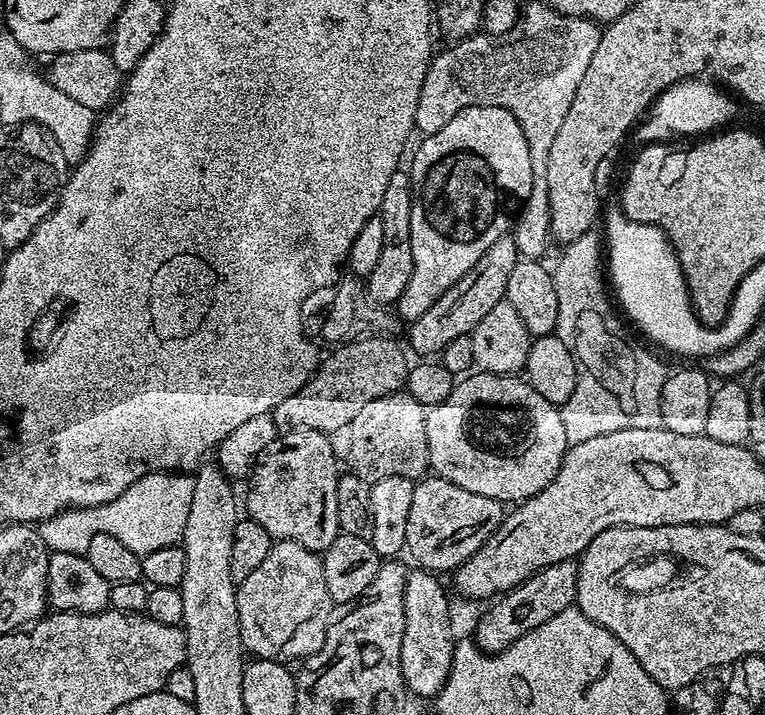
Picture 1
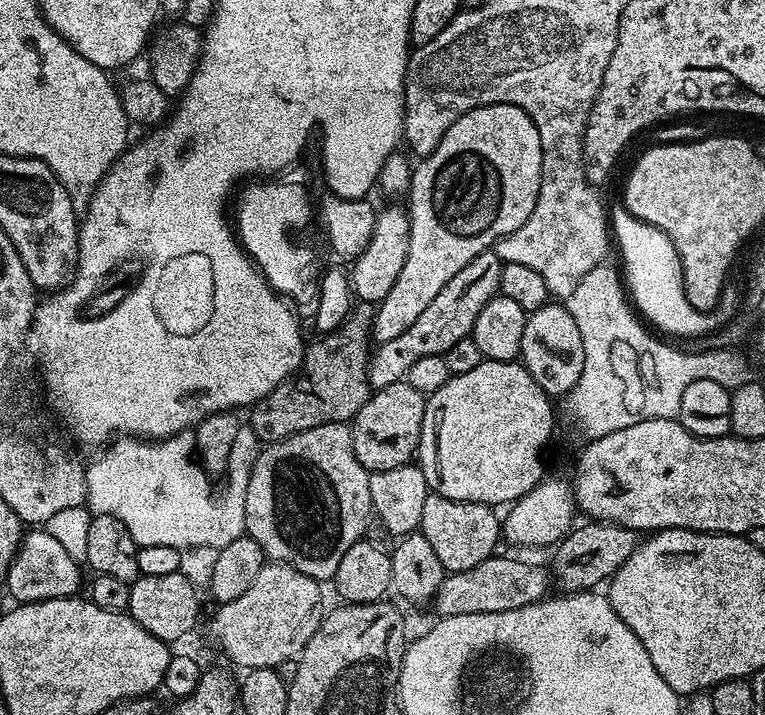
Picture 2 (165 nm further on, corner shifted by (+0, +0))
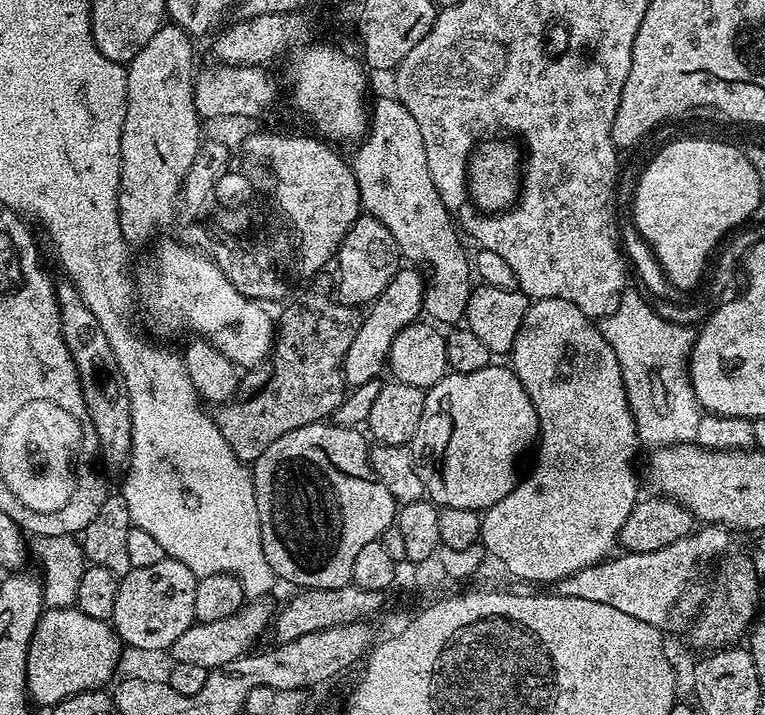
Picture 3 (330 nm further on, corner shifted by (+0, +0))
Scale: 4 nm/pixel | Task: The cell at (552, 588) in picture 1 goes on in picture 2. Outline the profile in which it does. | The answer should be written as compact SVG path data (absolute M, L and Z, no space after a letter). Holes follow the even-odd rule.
M584 522L555 545L556 557L550 563L550 572L557 585L564 587L565 593L587 592L612 579L613 574L634 554L638 543L638 533L634 528L611 522Z

